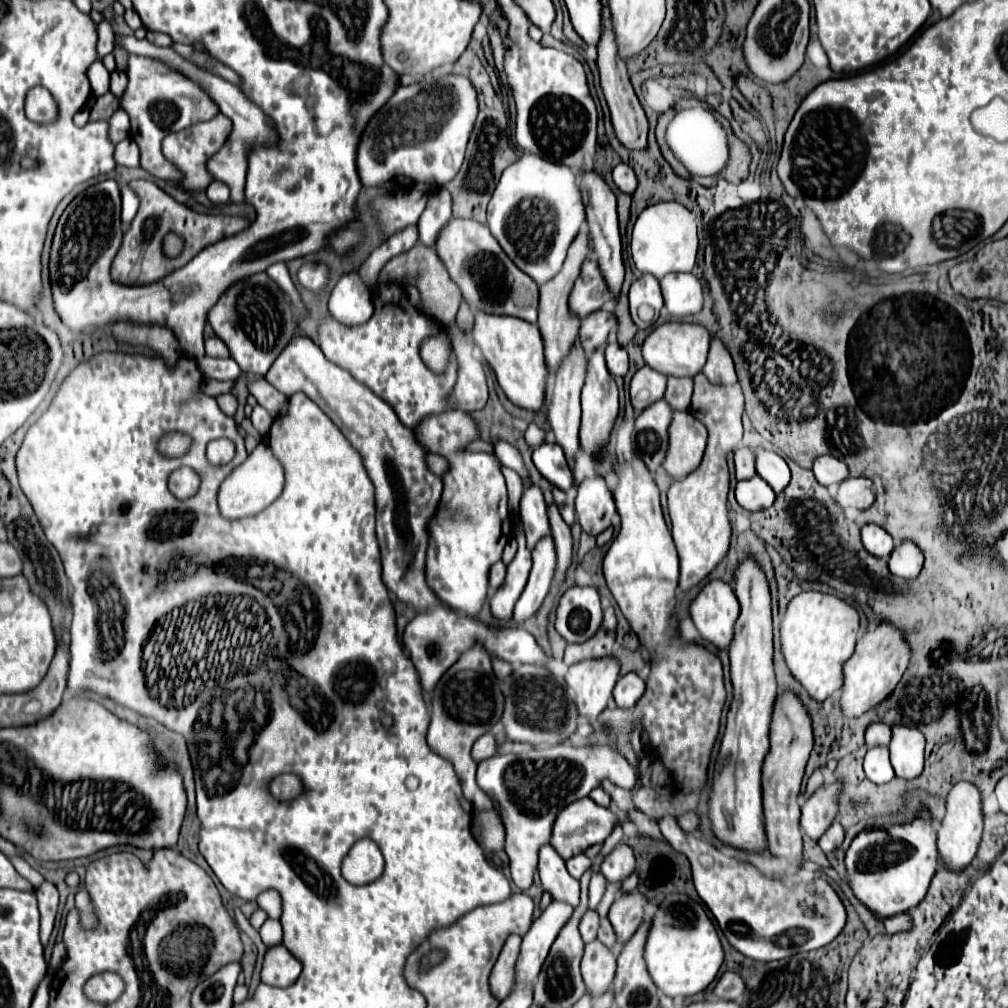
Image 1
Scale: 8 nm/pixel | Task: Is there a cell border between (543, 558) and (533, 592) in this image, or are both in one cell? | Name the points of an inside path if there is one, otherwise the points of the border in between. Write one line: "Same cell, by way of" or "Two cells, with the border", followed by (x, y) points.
Same cell, by way of (541, 584)

